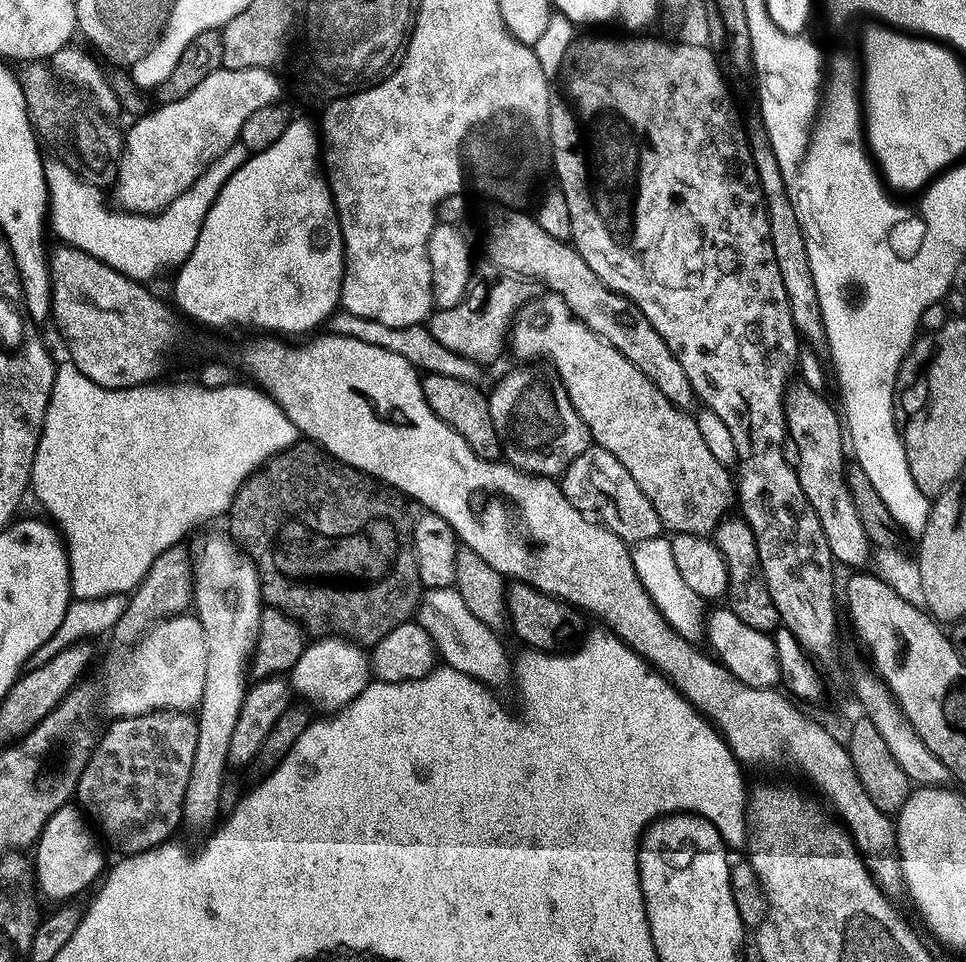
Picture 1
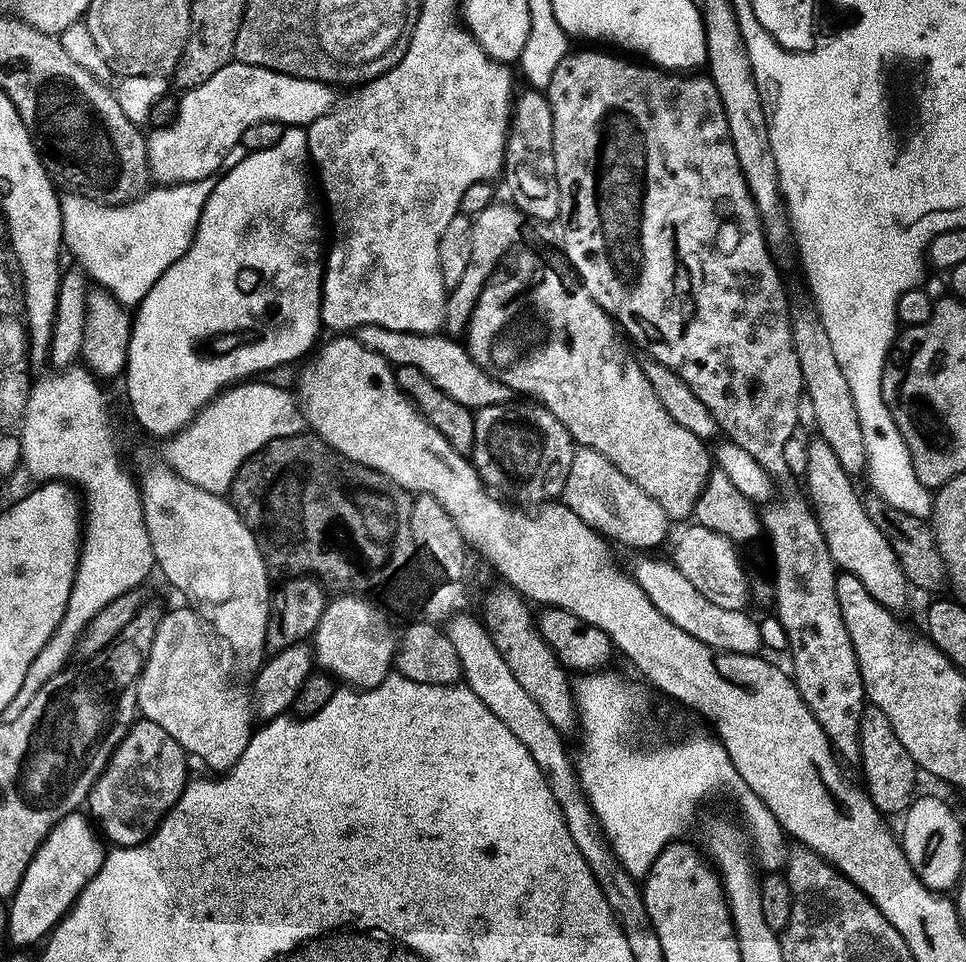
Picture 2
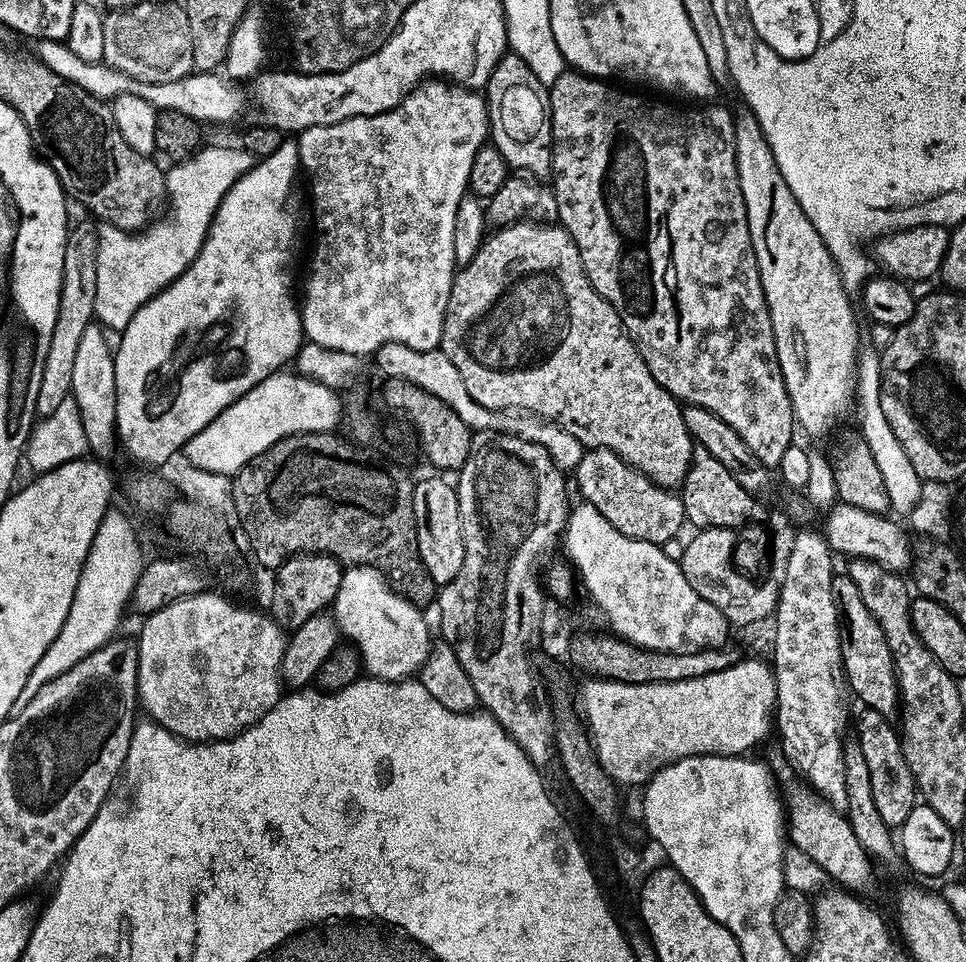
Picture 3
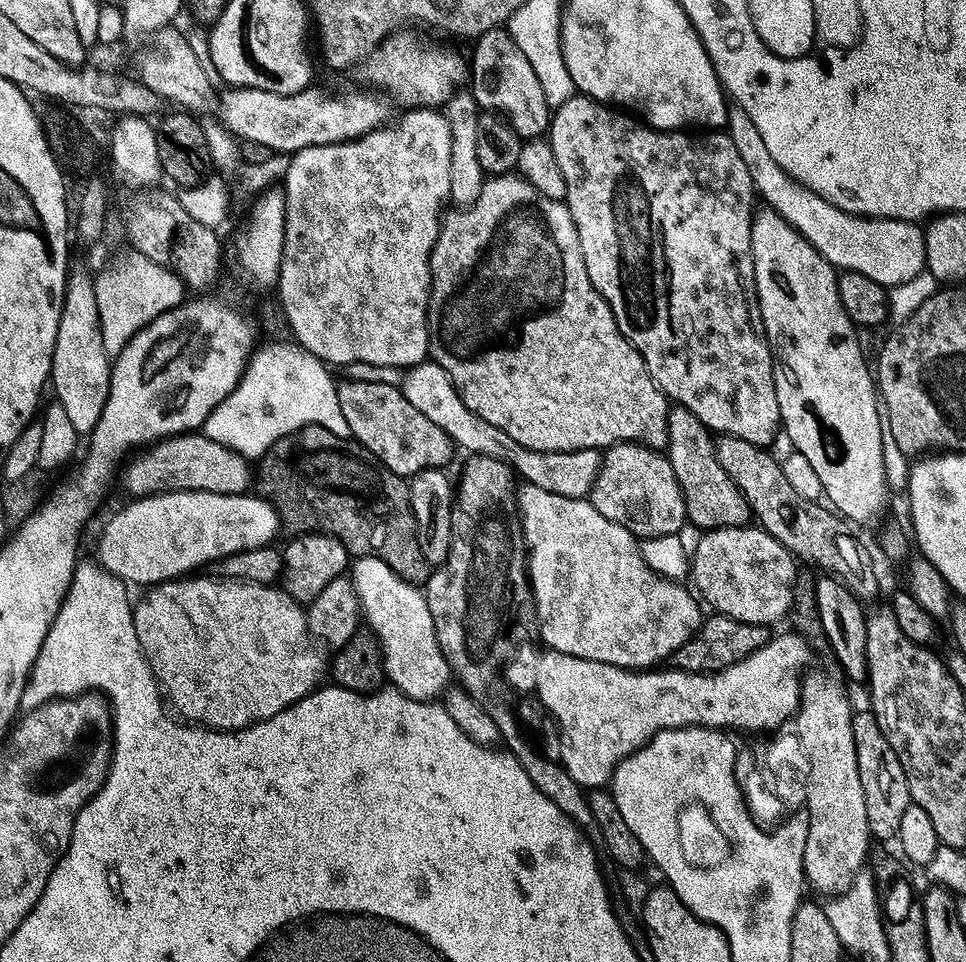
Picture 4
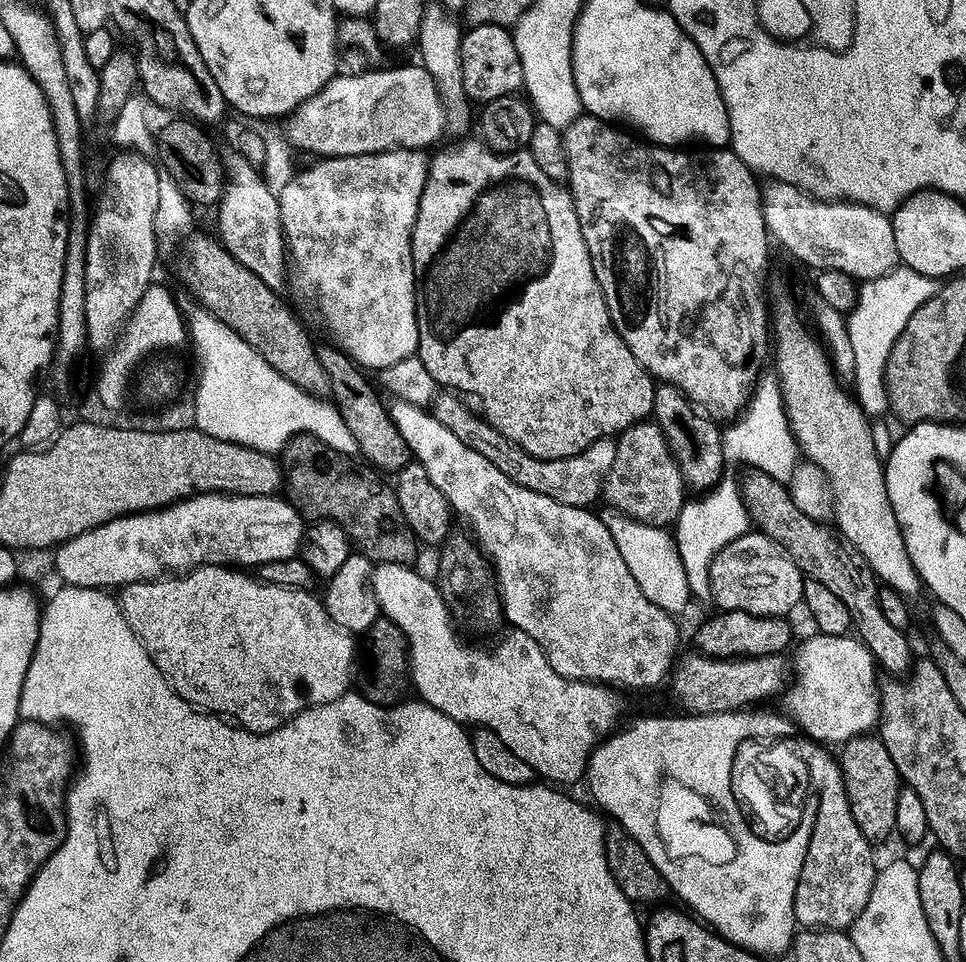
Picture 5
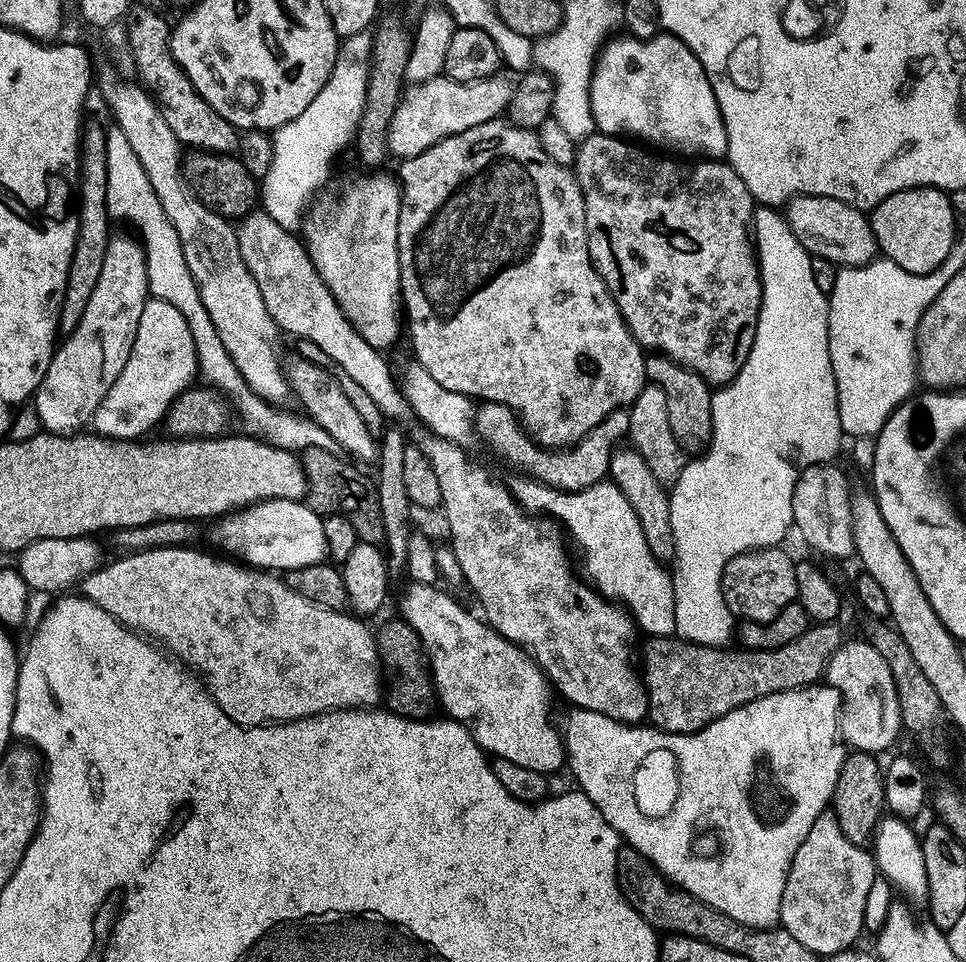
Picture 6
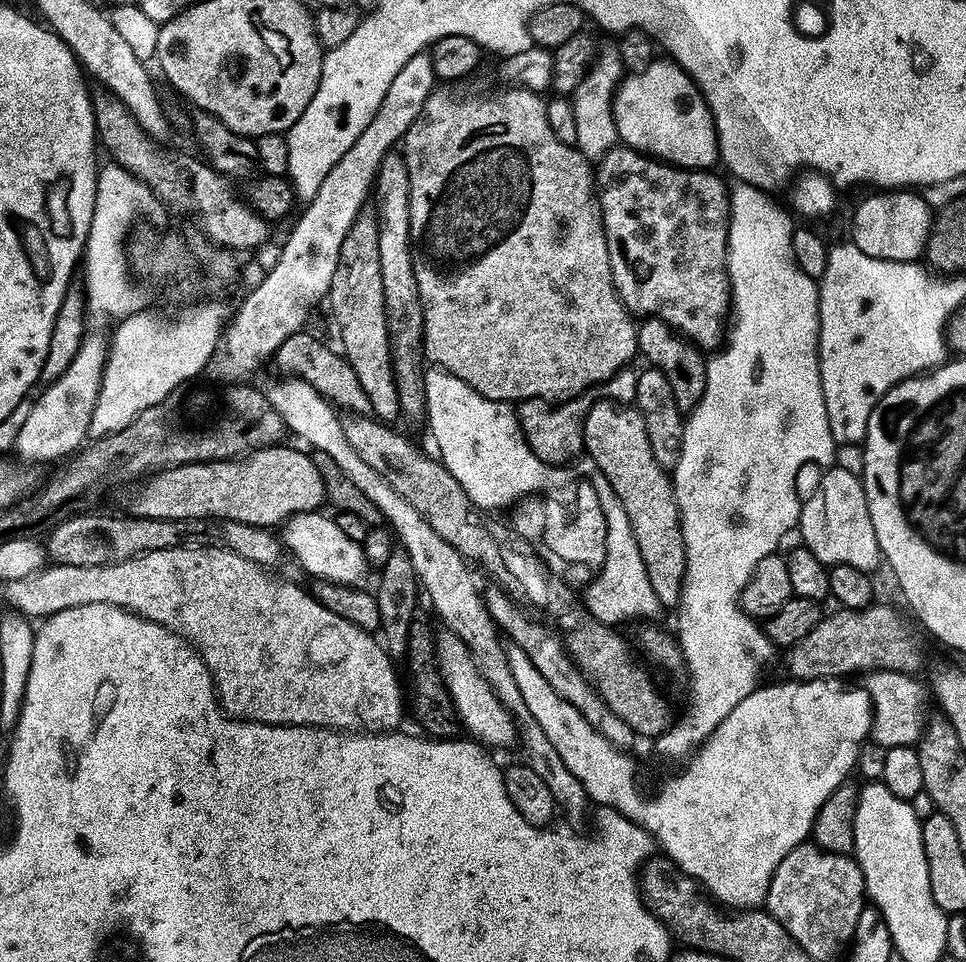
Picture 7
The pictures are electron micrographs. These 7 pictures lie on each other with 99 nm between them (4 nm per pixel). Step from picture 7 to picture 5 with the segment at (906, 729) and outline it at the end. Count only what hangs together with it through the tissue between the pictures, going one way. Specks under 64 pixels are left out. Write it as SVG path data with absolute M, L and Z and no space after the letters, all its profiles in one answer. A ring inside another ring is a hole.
M812 634L796 652L794 679L782 696L783 711L800 723L799 731L805 737L830 746L843 745L844 741L871 733L877 727L880 689L876 672L878 665L870 650L855 635Z

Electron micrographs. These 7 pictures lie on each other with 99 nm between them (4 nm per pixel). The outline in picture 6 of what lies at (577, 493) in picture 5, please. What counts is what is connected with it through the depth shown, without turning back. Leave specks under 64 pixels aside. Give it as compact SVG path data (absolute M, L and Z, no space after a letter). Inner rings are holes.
M485 400L474 412L474 432L477 437L481 436L502 459L508 460L510 467L517 468L520 471L517 473L548 488L557 488L559 492L581 492L596 487L605 479L608 476L613 451L617 447L616 440L623 441L627 437L629 426L630 411L628 408L620 408L617 412L611 412L597 428L590 430L577 444L553 450L541 448L525 432L517 416L498 402Z

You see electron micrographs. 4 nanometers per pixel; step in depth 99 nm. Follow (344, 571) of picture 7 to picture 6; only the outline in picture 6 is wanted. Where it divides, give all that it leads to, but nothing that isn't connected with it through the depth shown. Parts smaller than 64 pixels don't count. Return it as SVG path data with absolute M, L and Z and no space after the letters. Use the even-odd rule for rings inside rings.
M264 500L221 516L215 524L212 536L221 548L219 551L257 570L279 570L286 574L295 568L314 566L328 556L321 513L298 500Z

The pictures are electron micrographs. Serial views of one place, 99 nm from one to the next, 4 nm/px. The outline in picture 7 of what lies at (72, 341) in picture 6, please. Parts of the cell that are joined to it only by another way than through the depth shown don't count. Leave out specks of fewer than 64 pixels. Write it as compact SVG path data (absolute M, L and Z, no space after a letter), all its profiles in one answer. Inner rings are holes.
M85 335L78 354L74 354L74 362L66 366L66 374L54 383L47 385L44 393L31 401L26 422L22 430L18 430L15 455L29 465L37 466L43 460L63 461L85 447L89 439L90 418L94 414L96 399L100 393L100 383L104 377L104 364L108 361L110 340L107 335Z

